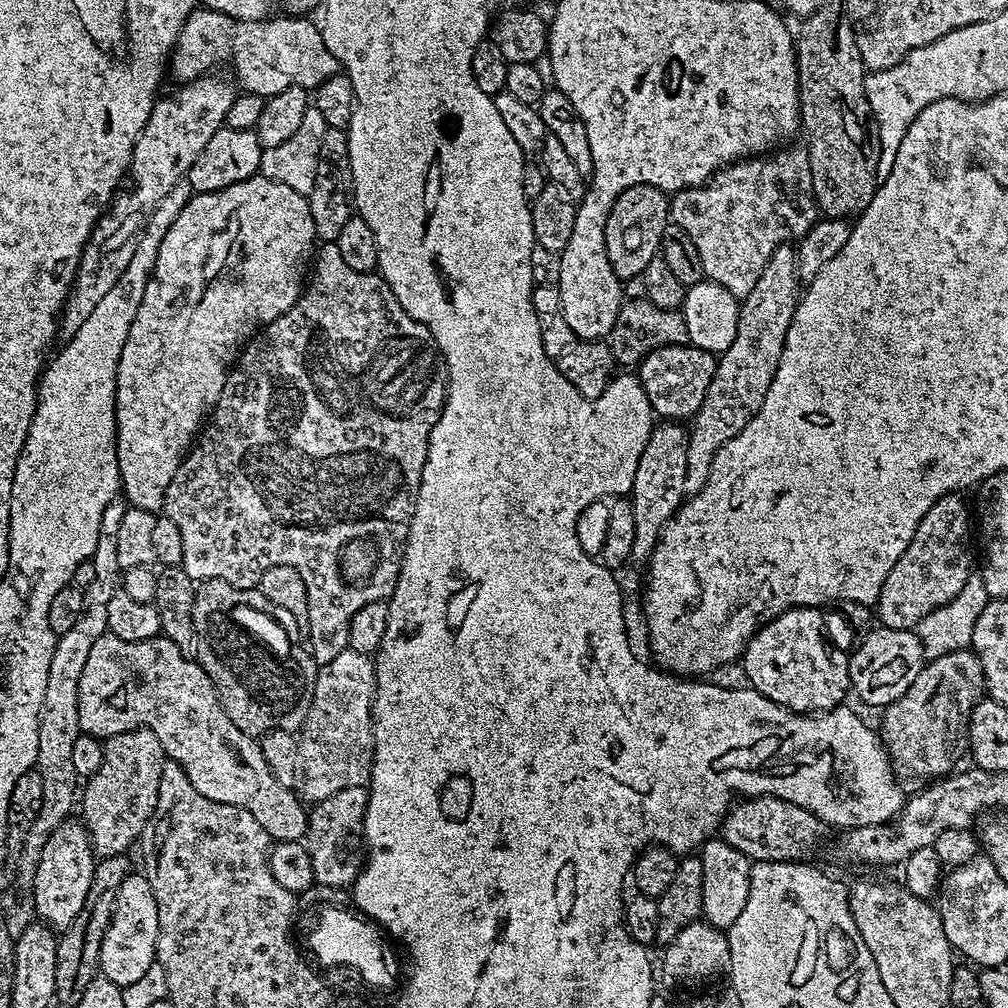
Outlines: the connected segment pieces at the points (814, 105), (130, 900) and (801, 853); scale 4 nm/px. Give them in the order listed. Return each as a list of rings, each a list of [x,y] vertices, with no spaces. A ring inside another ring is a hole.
[[[829,6],[818,10],[813,16],[803,17],[804,24],[794,36],[796,46],[796,69],[798,70],[798,86],[800,87],[800,122],[802,125],[803,135],[808,135],[808,144],[806,143],[806,151],[808,161],[810,162],[810,174],[812,175],[812,185],[814,186],[814,198],[816,199],[816,207],[829,220],[848,220],[861,216],[866,210],[866,206],[870,206],[870,198],[874,198],[876,193],[876,185],[878,183],[878,162],[880,161],[880,139],[878,138],[878,126],[876,119],[872,116],[870,110],[870,102],[866,94],[866,86],[864,78],[866,69],[862,62],[862,54],[858,48],[856,41],[856,31],[852,28],[851,19],[843,11],[840,12],[835,6]]]
[[[129,874],[122,882],[122,886],[118,886],[118,894],[112,907],[110,926],[102,938],[99,975],[123,989],[138,982],[138,978],[142,978],[142,974],[146,974],[146,970],[150,970],[150,966],[156,963],[157,942],[158,902],[154,902],[154,890],[150,890],[150,882],[143,874]]]
[[[753,796],[733,803],[722,820],[722,839],[752,862],[769,860],[775,864],[804,862],[820,844],[826,825],[810,810],[777,796]]]

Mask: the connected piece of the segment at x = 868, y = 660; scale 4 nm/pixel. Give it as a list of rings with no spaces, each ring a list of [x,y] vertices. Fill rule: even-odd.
[[[877,627],[859,641],[856,653],[851,653],[848,661],[848,679],[853,693],[860,695],[864,704],[887,706],[894,703],[906,690],[910,682],[918,678],[926,663],[924,647],[915,631],[895,632],[892,628]]]

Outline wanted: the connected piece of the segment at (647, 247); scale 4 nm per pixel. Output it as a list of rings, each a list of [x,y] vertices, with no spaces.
[[[649,184],[630,186],[630,190],[622,190],[606,218],[604,227],[604,249],[606,258],[610,258],[610,266],[614,266],[614,274],[618,274],[621,282],[643,276],[646,266],[657,259],[662,234],[670,223],[669,193],[658,190]]]

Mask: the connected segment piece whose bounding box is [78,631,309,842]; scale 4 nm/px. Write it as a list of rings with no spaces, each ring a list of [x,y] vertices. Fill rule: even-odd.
[[[106,631],[102,634],[102,638],[98,638],[98,642],[94,642],[94,647],[90,649],[90,655],[86,657],[86,667],[82,670],[82,679],[78,682],[78,722],[80,723],[81,733],[99,738],[117,736],[135,728],[154,730],[154,734],[158,734],[158,738],[162,742],[165,757],[171,763],[182,766],[186,778],[190,778],[190,786],[194,786],[194,790],[198,790],[198,794],[202,794],[202,798],[210,798],[210,802],[222,802],[230,806],[238,806],[242,810],[250,810],[250,814],[254,814],[254,818],[258,821],[258,826],[262,826],[262,830],[266,830],[266,834],[273,841],[303,841],[308,835],[309,809],[302,803],[301,797],[293,789],[282,786],[282,782],[278,782],[278,778],[274,778],[270,766],[266,766],[266,758],[262,758],[259,743],[242,730],[238,730],[238,726],[234,726],[234,722],[230,722],[230,718],[224,707],[220,705],[218,694],[207,674],[200,669],[195,660],[186,658],[182,654],[182,650],[178,650],[178,646],[174,646],[174,642],[170,642],[163,634],[142,642],[126,642],[112,632]]]

